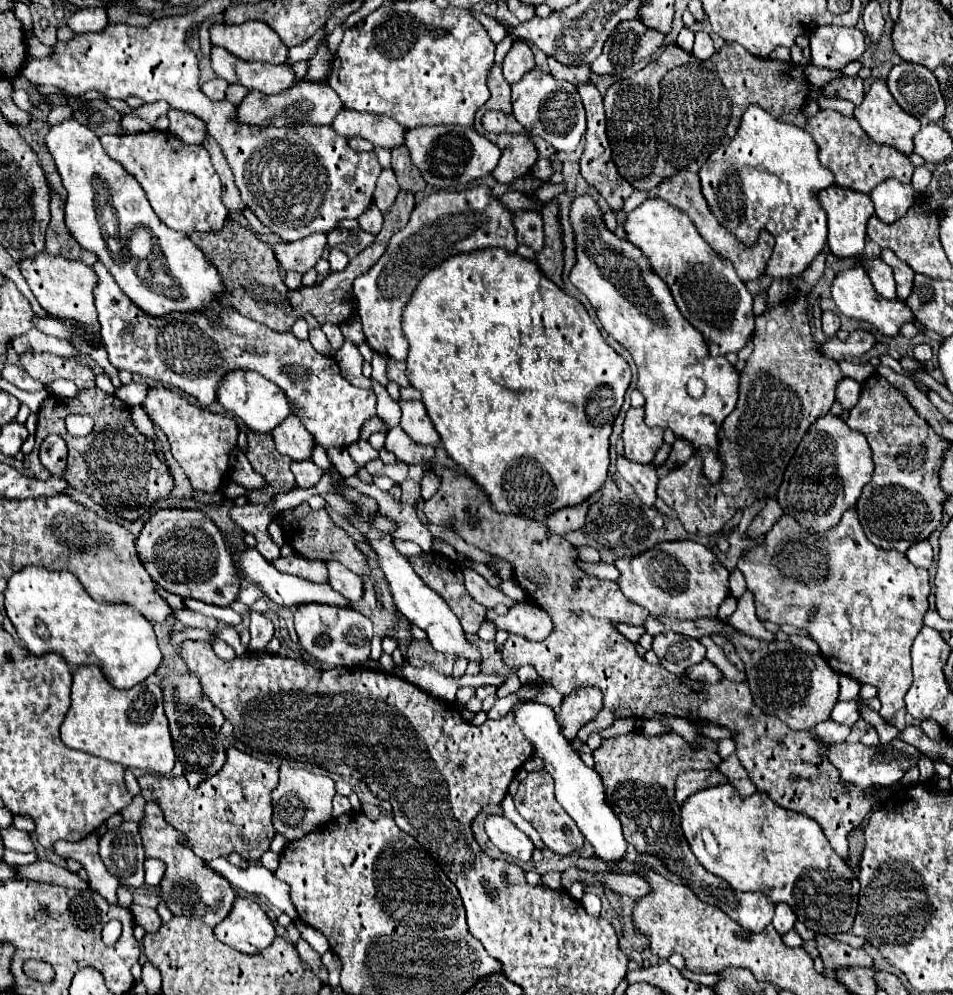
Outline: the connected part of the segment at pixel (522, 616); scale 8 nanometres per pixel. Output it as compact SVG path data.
M529 599L517 603L505 617L499 617L493 609L487 613L487 619L497 625L497 629L507 629L509 633L523 635L531 641L543 641L551 635L553 621L541 607L531 603Z

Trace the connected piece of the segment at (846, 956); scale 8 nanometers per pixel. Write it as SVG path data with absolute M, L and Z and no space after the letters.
M825 935L817 937L817 947L825 963L825 969L831 969L831 971L837 971L843 967L871 967L873 965L873 959L863 949L853 949L847 943L831 941Z

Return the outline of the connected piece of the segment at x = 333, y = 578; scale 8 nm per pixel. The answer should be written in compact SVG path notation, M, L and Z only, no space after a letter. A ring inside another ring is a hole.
M327 563L329 567L329 585L351 601L363 599L363 579L355 579L355 573L343 567L341 563Z

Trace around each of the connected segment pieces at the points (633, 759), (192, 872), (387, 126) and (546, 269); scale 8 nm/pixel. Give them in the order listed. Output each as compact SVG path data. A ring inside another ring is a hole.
M631 731L627 735L617 735L603 739L601 747L593 751L595 771L601 775L605 785L605 799L613 813L619 817L625 841L631 843L639 853L651 853L665 861L671 873L687 879L689 887L705 903L717 905L731 919L741 923L743 929L759 933L763 931L775 911L775 903L763 893L741 893L735 891L725 879L715 877L705 871L685 841L679 825L679 803L675 801L675 779L679 773L693 769L715 769L723 759L717 753L717 741L709 737L699 737L695 743L687 743L681 735L667 731L663 735L643 735L641 731Z
M147 803L145 805L145 815L139 825L143 847L145 847L145 857L161 859L167 867L163 879L161 879L161 899L169 907L173 915L195 915L201 919L205 925L215 927L225 919L225 915L231 911L233 901L235 901L235 889L231 883L219 875L217 871L209 869L203 859L199 859L193 851L191 845L187 843L185 835L181 835L175 827L171 827L165 821L165 815L159 807L159 803Z
M343 109L331 123L335 131L339 131L341 137L351 139L355 135L369 139L371 143L379 147L393 149L397 145L405 143L405 127L401 127L391 117L381 117L373 113L357 113Z
M547 201L543 205L543 221L545 221L545 247L537 255L539 269L559 287L563 287L561 271L563 271L563 241L561 241L561 227L557 221L557 205Z

